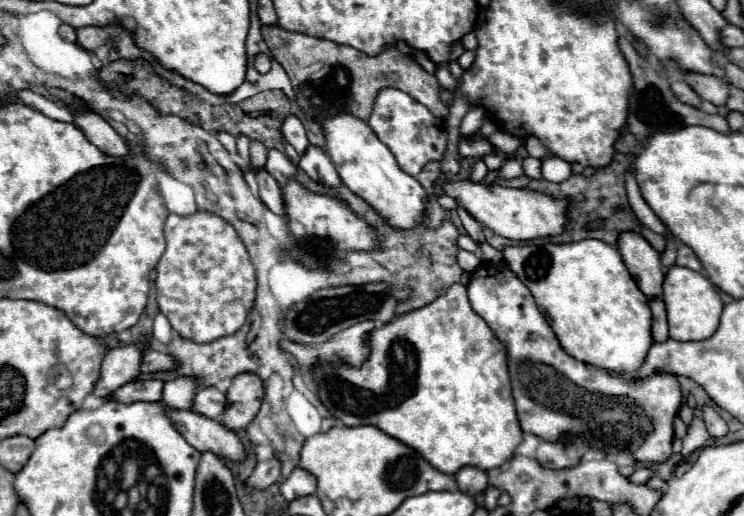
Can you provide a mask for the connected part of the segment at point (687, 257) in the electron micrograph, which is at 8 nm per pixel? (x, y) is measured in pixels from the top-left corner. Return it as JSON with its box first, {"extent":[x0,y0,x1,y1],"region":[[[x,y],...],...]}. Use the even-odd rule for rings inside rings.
{"extent":[676,245,702,271],"region":[[[682,245],[682,247],[678,249],[676,265],[680,265],[680,267],[688,267],[688,269],[692,269],[692,271],[700,271],[700,269],[702,269],[698,257],[692,253],[692,249],[690,249],[688,245]]]}

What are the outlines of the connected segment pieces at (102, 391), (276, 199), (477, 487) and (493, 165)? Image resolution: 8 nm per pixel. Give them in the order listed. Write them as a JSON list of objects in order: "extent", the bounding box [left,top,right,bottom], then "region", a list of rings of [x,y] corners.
[{"extent":[92,345,144,399],"region":[[[140,345],[110,349],[102,359],[100,379],[96,381],[92,395],[106,399],[118,387],[132,381],[140,373],[140,353],[142,351],[144,349]]]},{"extent":[256,171,286,217],"region":[[[258,171],[256,173],[256,181],[260,187],[260,199],[262,203],[276,215],[286,217],[286,205],[284,205],[284,197],[282,197],[282,189],[276,183],[276,179],[268,173],[268,171]]]},{"extent":[456,467,490,497],"region":[[[464,467],[460,469],[456,475],[456,483],[458,483],[458,489],[470,497],[476,497],[476,495],[482,495],[486,493],[486,489],[490,487],[488,485],[488,475],[486,471],[482,469],[476,469],[476,467]]]},{"extent":[483,151,508,171],"region":[[[497,151],[495,154],[489,154],[484,157],[488,157],[483,158],[483,161],[487,165],[489,171],[499,170],[504,162],[508,159],[507,155],[501,151]]]}]

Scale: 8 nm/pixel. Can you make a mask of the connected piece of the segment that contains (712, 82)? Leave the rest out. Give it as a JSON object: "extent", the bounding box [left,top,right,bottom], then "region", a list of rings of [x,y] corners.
{"extent":[682,73,728,107],"region":[[[686,73],[682,77],[702,99],[714,103],[716,107],[726,105],[728,101],[728,85],[718,77],[704,77],[698,73]]]}

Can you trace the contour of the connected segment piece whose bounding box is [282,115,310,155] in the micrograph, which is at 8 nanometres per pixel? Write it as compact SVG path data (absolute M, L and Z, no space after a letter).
M290 115L284 121L282 133L284 133L284 139L298 151L298 155L304 155L306 153L306 149L308 149L310 143L308 143L308 137L306 137L306 131L304 131L302 123L294 115Z

